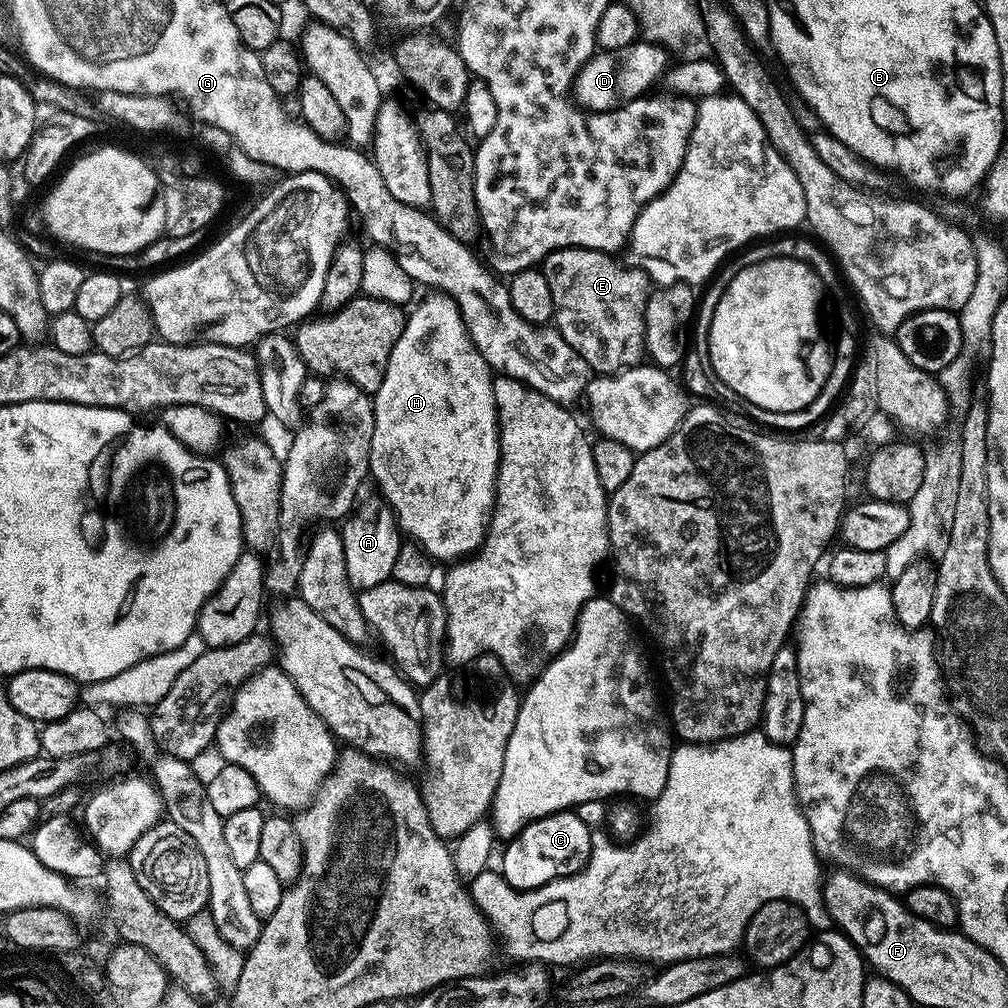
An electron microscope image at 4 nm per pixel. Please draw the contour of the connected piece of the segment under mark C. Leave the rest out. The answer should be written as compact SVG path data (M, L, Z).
M575 811L552 812L524 825L518 835L511 837L504 848L504 861L498 865L505 882L511 888L527 890L543 888L553 880L573 876L588 862L592 852L593 829L578 818Z

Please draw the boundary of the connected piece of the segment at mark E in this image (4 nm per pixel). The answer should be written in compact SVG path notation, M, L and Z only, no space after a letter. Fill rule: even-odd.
M564 248L548 255L552 262L542 262L542 271L553 295L554 327L562 338L586 360L593 373L613 374L639 365L646 356L644 307L650 295L647 275L643 271L634 274L634 266L630 266L630 274L616 270L611 255L606 262L560 262L562 256L558 254L564 254Z

